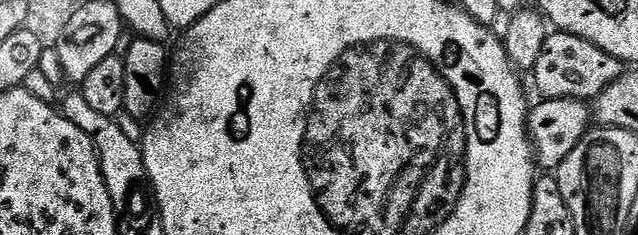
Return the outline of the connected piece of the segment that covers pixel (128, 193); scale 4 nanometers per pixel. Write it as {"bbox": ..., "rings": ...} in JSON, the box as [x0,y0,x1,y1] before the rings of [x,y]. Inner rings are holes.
{"bbox":[61,92,150,212],"rings":[[[73,92],[65,100],[62,99],[61,111],[65,118],[71,120],[77,128],[87,132],[92,140],[100,160],[100,168],[103,172],[104,182],[107,184],[108,192],[111,193],[113,206],[119,212],[125,211],[131,207],[135,212],[141,212],[150,209],[150,185],[148,183],[148,174],[146,164],[142,158],[140,145],[129,140],[121,130],[119,123],[114,118],[104,116],[101,112],[91,107],[87,100],[83,99],[80,92]]]}

